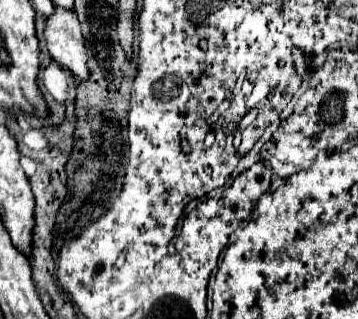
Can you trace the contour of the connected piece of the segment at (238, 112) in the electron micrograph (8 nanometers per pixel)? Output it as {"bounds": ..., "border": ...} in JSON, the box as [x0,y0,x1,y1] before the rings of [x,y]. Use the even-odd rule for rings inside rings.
{"bounds":[223,81,253,123],"border":[[[244,81],[243,85],[241,87],[241,93],[238,94],[232,94],[232,101],[230,103],[230,108],[225,111],[223,114],[225,118],[225,123],[235,121],[236,123],[239,123],[243,115],[246,111],[246,101],[248,97],[250,96],[253,89],[253,84],[251,84],[250,81]]]}

